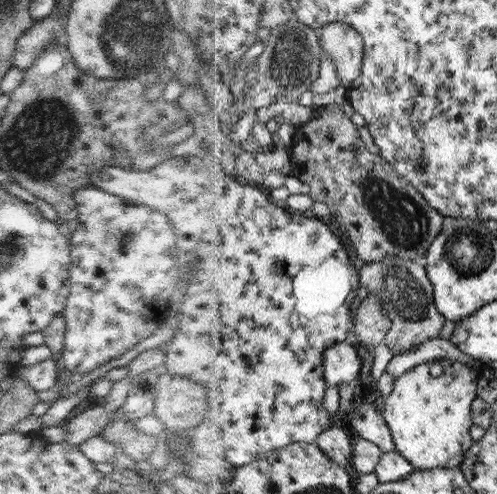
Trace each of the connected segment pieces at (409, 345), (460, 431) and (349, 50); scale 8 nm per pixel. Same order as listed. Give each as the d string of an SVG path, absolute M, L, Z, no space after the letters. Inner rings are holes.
M388 256L384 261L365 265L361 270L361 284L370 293L383 296L385 307L393 320L392 331L388 334L386 344L392 347L396 354L412 352L426 341L440 339L447 318L437 307L435 286L426 265L402 256Z
M449 358L421 364L397 379L394 392L386 398L383 414L392 429L397 451L403 454L417 470L456 468L465 459L464 452L473 446L470 438L470 404L477 397L480 370Z
M329 22L321 31L328 56L338 66L343 86L351 87L365 70L365 36L353 25L341 22Z

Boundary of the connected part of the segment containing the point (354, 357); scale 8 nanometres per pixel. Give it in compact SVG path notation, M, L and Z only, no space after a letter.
M342 342L325 352L325 377L330 385L360 384L362 358L358 351L352 342Z

